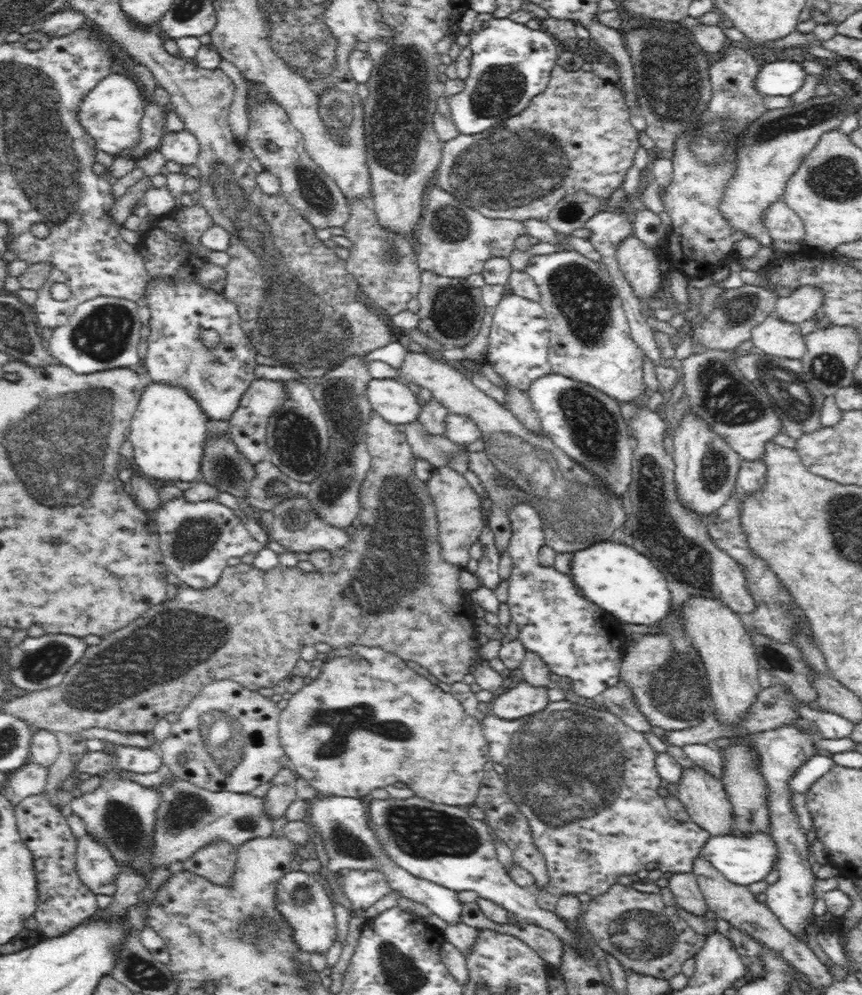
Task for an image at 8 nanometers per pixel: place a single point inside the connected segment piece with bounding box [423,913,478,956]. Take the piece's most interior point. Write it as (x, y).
(462, 936)

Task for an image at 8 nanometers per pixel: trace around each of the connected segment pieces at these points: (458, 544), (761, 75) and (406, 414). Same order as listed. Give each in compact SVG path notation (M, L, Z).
M448 466L434 468L431 477L425 482L427 492L434 503L436 520L440 520L440 542L446 562L456 566L466 566L470 560L469 548L480 540L485 521L480 510L480 497L462 474Z
M765 58L765 63L762 65L762 70L758 72L756 80L754 82L754 90L757 93L770 96L787 96L790 97L799 88L802 88L802 84L807 76L806 70L795 61L777 61L772 58L772 62L766 62L768 58Z
M372 380L367 384L366 399L378 416L392 424L410 424L418 420L423 403L408 386L395 380Z

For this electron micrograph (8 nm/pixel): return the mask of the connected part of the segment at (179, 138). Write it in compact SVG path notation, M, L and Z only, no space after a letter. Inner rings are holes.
M184 129L182 132L167 132L161 138L158 151L164 155L166 161L172 161L185 170L194 166L199 154L199 141Z

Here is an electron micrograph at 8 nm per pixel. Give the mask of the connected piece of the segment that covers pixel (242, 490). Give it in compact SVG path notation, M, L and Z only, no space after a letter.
M229 433L220 437L208 436L204 460L201 462L201 472L199 479L205 480L208 484L216 487L218 492L228 492L238 498L247 498L247 487L254 480L255 466L247 462L238 449L235 448L234 442L230 441Z

